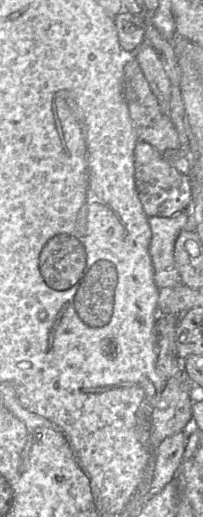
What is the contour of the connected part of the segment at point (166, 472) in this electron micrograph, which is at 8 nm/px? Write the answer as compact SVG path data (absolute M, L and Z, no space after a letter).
M185 431L171 435L157 448L151 496L158 494L180 471L183 454L187 445Z

